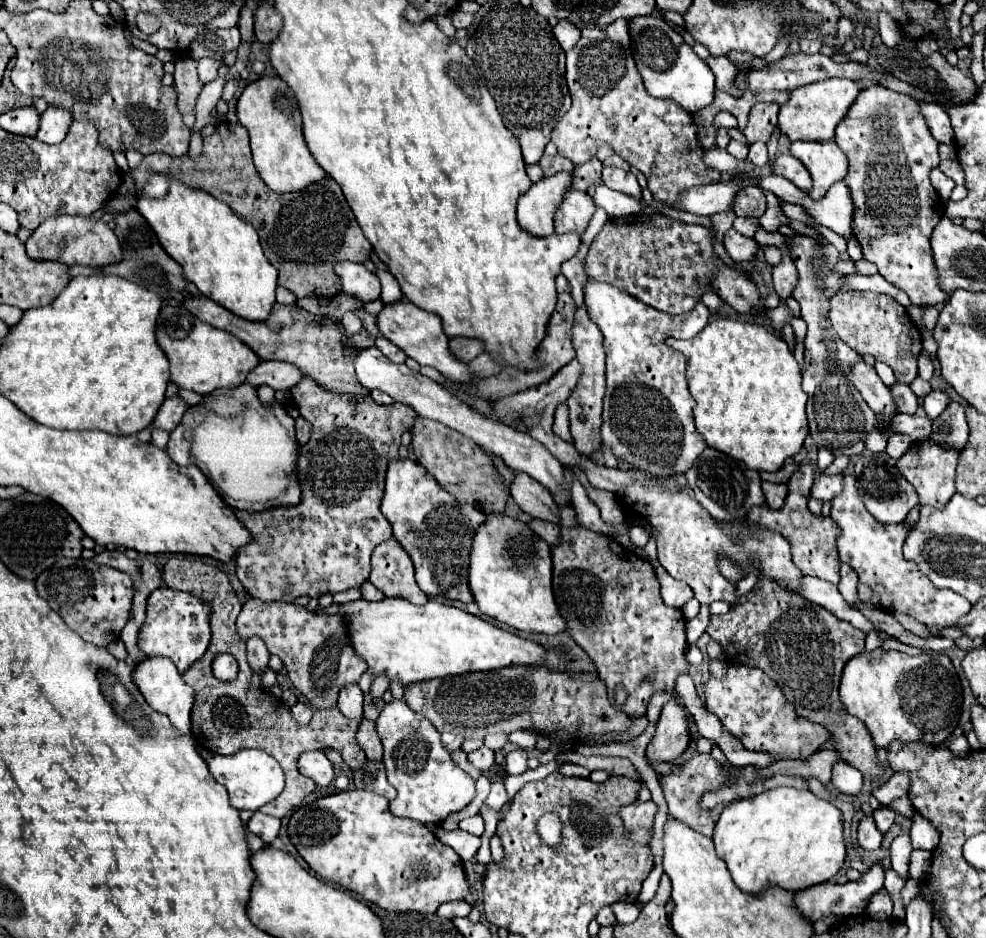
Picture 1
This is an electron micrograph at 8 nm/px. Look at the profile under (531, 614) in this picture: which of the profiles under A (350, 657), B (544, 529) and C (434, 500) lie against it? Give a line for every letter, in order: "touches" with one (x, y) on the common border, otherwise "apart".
A: apart
B: touches (537, 535)
C: touches (468, 559)

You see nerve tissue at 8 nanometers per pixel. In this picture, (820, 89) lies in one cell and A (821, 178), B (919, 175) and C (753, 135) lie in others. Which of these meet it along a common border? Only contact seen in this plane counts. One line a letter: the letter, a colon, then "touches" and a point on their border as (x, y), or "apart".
A: touches (813, 140)
B: touches (846, 114)
C: touches (777, 115)

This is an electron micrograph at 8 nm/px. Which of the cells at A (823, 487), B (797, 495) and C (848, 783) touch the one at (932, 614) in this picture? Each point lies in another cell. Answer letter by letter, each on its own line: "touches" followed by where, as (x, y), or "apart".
A: touches (842, 489)
B: touches (837, 537)
C: apart

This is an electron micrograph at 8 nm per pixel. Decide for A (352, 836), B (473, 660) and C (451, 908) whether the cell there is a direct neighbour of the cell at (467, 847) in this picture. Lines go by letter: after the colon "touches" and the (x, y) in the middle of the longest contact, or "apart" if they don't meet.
A: touches (450, 847)
B: apart
C: apart

